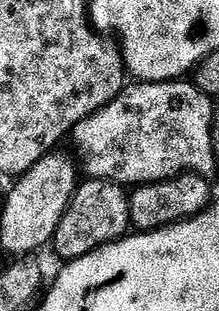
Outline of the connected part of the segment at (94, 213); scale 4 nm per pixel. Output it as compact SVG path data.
M87 181L81 182L76 189L76 195L72 198L72 204L62 217L62 221L56 230L54 248L64 261L81 259L104 247L107 243L114 243L129 234L132 227L132 204L127 190L119 183L111 181Z

